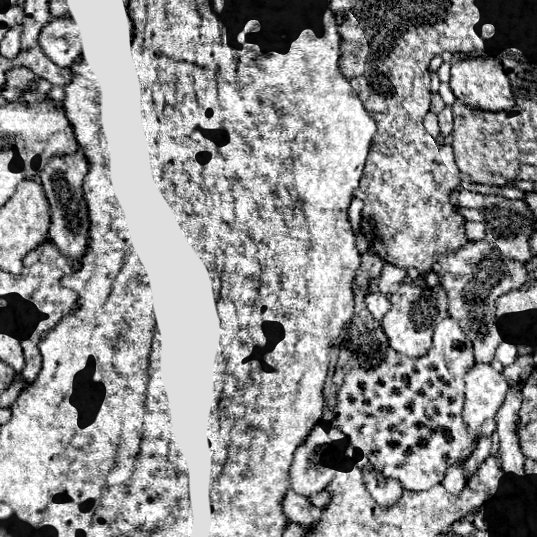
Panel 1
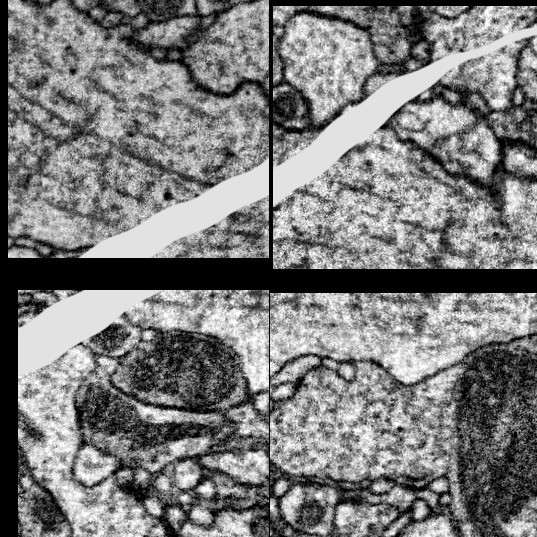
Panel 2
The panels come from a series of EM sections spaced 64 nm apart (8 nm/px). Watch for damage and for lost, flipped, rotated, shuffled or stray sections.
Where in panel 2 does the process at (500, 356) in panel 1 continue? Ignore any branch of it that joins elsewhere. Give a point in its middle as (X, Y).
(205, 489)

